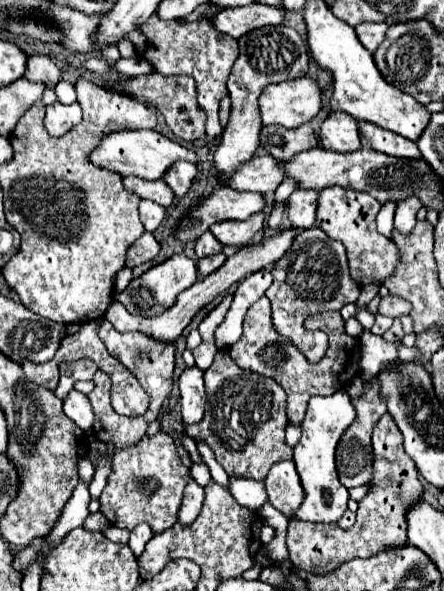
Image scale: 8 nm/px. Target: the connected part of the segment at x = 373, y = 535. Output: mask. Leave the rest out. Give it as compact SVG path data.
M385 413L373 429L373 455L375 473L371 479L371 491L359 501L357 521L351 529L341 529L333 523L305 523L289 521L287 527L287 549L291 553L291 563L307 573L325 575L335 571L345 561L357 557L371 557L383 549L403 547L407 543L407 521L405 513L409 505L423 495L423 487L417 479L417 469L413 459L407 457L401 445L401 431L397 429L393 417Z

